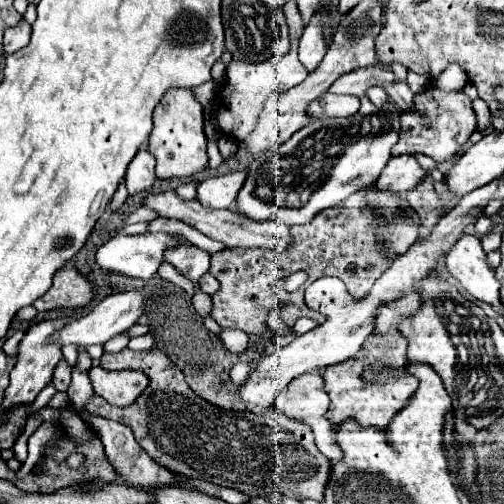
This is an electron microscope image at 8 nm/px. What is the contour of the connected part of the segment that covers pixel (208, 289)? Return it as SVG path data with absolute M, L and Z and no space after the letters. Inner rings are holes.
M206 273L206 275L198 281L198 285L200 285L200 291L204 291L204 293L208 293L208 295L214 295L214 293L218 291L218 287L220 287L218 279L216 279L214 275L210 275L210 273Z

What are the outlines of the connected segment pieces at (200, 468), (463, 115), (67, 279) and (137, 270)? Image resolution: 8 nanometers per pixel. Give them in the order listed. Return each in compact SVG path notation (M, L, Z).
M126 347L120 353L106 351L100 358L100 366L112 371L130 369L146 373L150 385L130 407L120 409L108 405L102 397L94 397L88 411L126 423L142 449L154 461L162 463L162 467L192 479L232 487L250 497L282 493L286 497L296 497L298 501L322 501L330 463L314 445L314 435L304 423L290 421L284 415L238 413L210 405L188 387L182 371L178 371L168 355L158 349L132 351Z
M426 89L414 97L414 107L408 113L400 115L400 139L392 147L392 155L404 153L424 153L434 161L452 159L468 137L476 129L476 113L472 109L472 99L464 91L440 91Z
M60 269L54 275L54 285L32 305L38 311L48 311L48 309L74 309L74 307L84 307L92 299L92 285L78 275L76 269Z
M144 233L144 235L116 235L110 241L106 241L98 253L96 253L96 265L100 271L106 273L118 273L126 277L136 277L136 279L152 279L164 261L164 251L174 245L174 239L166 233Z

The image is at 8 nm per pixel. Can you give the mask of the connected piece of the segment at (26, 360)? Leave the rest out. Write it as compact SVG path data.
M60 317L60 319L46 319L40 323L32 323L30 329L26 331L20 349L18 349L18 363L10 373L10 385L6 389L6 397L2 407L12 407L12 405L26 405L32 403L36 399L36 395L52 381L54 377L54 369L58 367L58 363L62 361L62 343L58 341L48 341L56 331L60 331L62 327L66 327L72 319L70 317Z

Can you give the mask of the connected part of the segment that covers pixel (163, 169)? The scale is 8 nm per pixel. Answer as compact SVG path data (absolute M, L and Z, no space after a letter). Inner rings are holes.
M172 87L162 97L154 111L154 127L148 139L148 149L156 157L156 177L190 177L202 171L208 163L206 157L206 133L204 133L204 107L196 99L192 89Z

